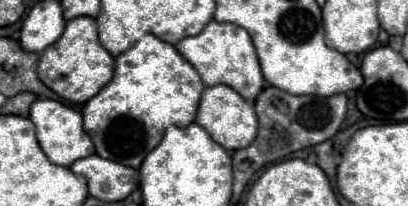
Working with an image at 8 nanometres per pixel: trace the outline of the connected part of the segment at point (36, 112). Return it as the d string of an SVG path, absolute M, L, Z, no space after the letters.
M38 98L32 108L30 108L30 120L36 126L36 138L44 154L52 164L58 166L70 166L72 162L92 156L94 154L94 144L90 136L82 128L82 114L58 100L48 100L48 98Z

